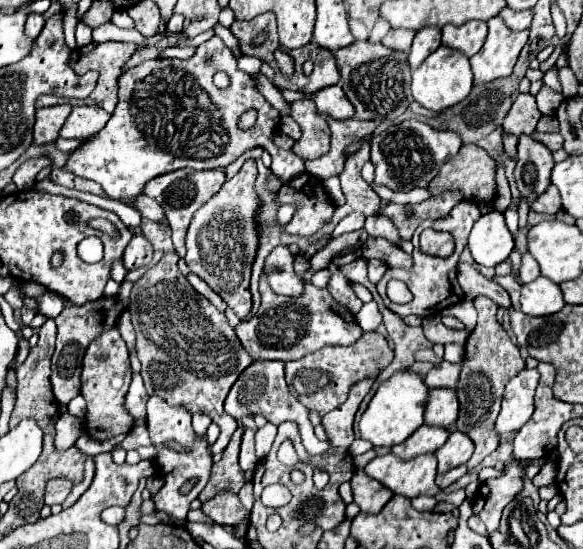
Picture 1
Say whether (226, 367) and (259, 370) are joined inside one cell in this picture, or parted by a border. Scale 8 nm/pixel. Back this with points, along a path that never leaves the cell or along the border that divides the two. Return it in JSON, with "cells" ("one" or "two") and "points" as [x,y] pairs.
{"cells":"two","points":[[237,420],[226,414],[223,405],[232,384],[249,367],[253,359]]}

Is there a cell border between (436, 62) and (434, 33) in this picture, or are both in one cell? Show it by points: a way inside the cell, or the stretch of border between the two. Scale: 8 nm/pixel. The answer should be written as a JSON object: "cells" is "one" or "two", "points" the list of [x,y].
{"cells":"two","points":[[411,70],[418,68],[441,45]]}

